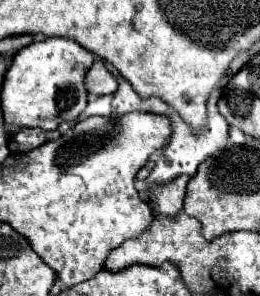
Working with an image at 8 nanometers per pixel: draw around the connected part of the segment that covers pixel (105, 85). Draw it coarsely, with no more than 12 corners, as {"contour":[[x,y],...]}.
{"contour":[[95,61],[85,75],[85,89],[95,95],[111,95],[115,77]]}

